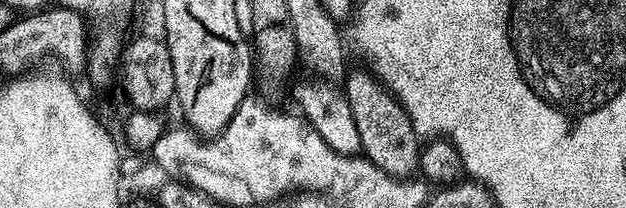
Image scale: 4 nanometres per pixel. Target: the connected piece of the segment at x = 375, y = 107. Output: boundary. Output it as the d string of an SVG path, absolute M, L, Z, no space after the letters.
M351 69L342 89L360 136L363 155L390 175L404 176L417 167L420 134L398 99L371 71Z

